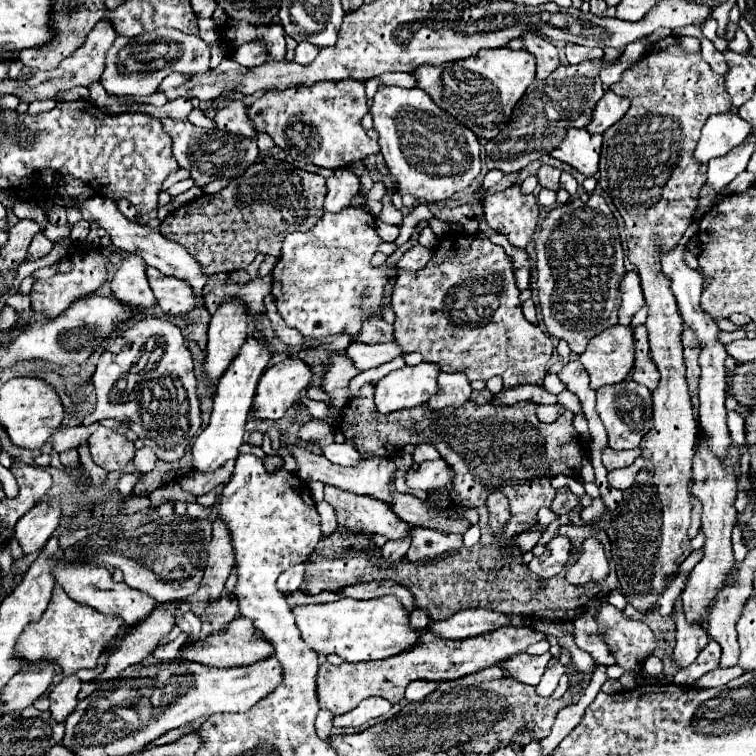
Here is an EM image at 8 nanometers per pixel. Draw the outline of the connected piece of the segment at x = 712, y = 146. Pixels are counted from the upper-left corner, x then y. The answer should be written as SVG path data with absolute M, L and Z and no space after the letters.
M722 113L722 115L712 115L704 129L702 137L696 145L694 157L698 163L708 163L714 157L722 157L740 143L746 141L750 135L752 127L748 121L740 119L738 113Z

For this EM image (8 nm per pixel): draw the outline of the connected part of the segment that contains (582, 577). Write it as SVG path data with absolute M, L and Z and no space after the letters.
M590 537L582 545L578 561L568 567L566 579L572 585L586 585L592 581L606 579L608 573L610 573L610 569L608 569L608 559L602 549L602 543L594 537Z

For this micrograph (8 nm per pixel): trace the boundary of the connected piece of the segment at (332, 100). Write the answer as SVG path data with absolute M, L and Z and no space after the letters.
M320 81L316 85L296 85L284 91L266 91L248 107L248 117L258 133L268 133L292 159L326 169L342 169L378 153L378 143L366 135L360 123L368 113L366 101L364 83L360 81Z

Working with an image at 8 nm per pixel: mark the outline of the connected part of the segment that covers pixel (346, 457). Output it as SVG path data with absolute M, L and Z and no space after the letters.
M330 443L330 445L324 445L322 447L322 455L328 459L328 461L332 461L332 463L336 463L336 465L356 465L358 461L360 461L360 453L352 447L352 445L348 445L348 443Z

